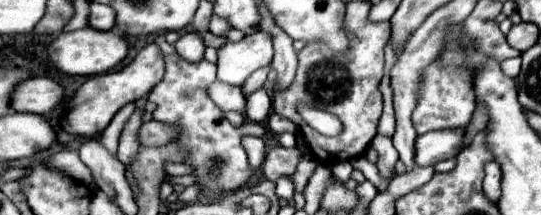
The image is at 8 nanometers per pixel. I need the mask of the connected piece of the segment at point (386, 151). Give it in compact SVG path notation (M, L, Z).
M376 135L370 143L372 149L378 151L378 171L382 177L386 177L388 181L392 181L392 177L396 175L394 173L394 165L398 161L398 151L394 149L392 145L392 139L390 137L382 137L382 135Z

